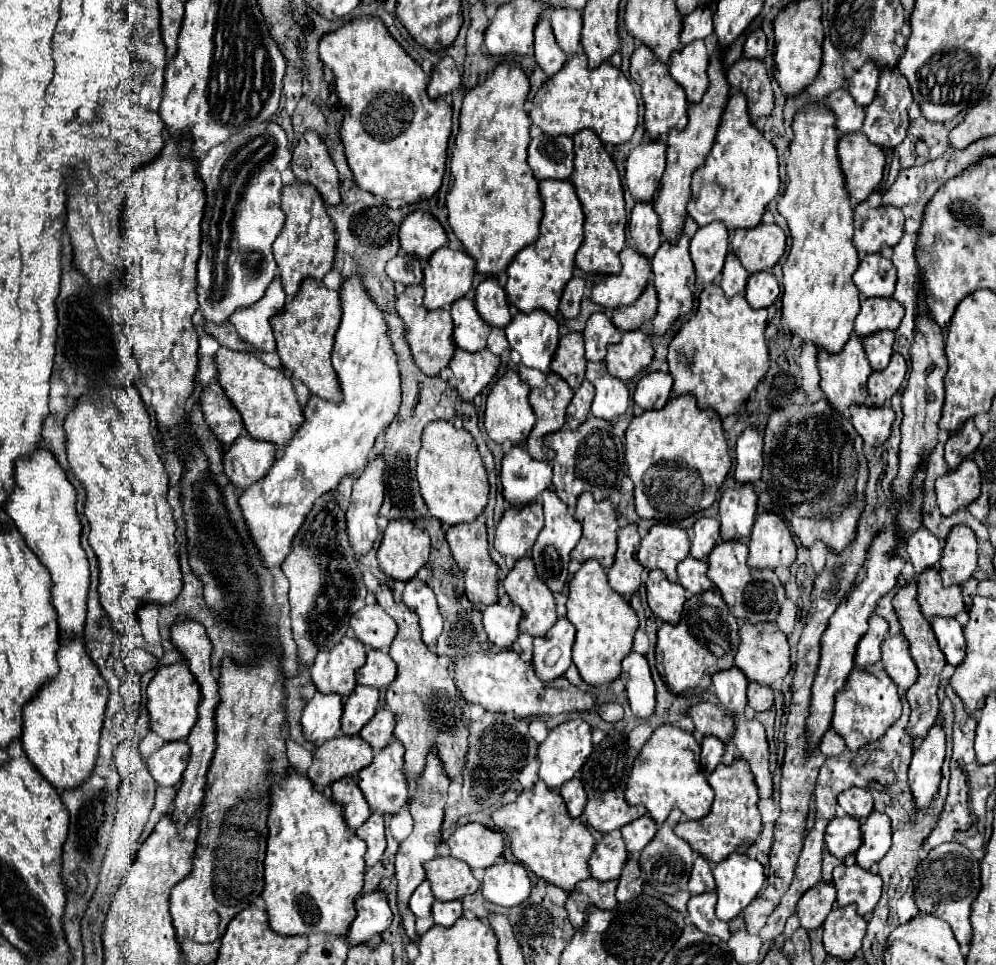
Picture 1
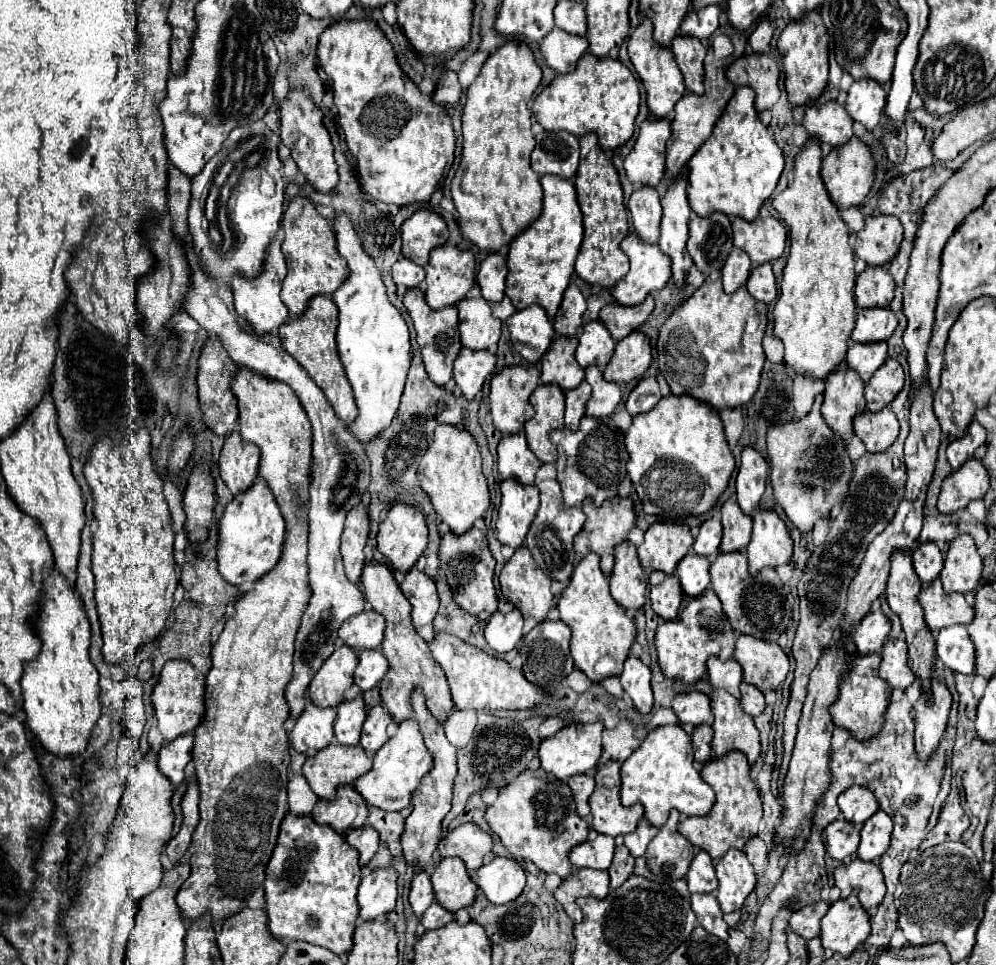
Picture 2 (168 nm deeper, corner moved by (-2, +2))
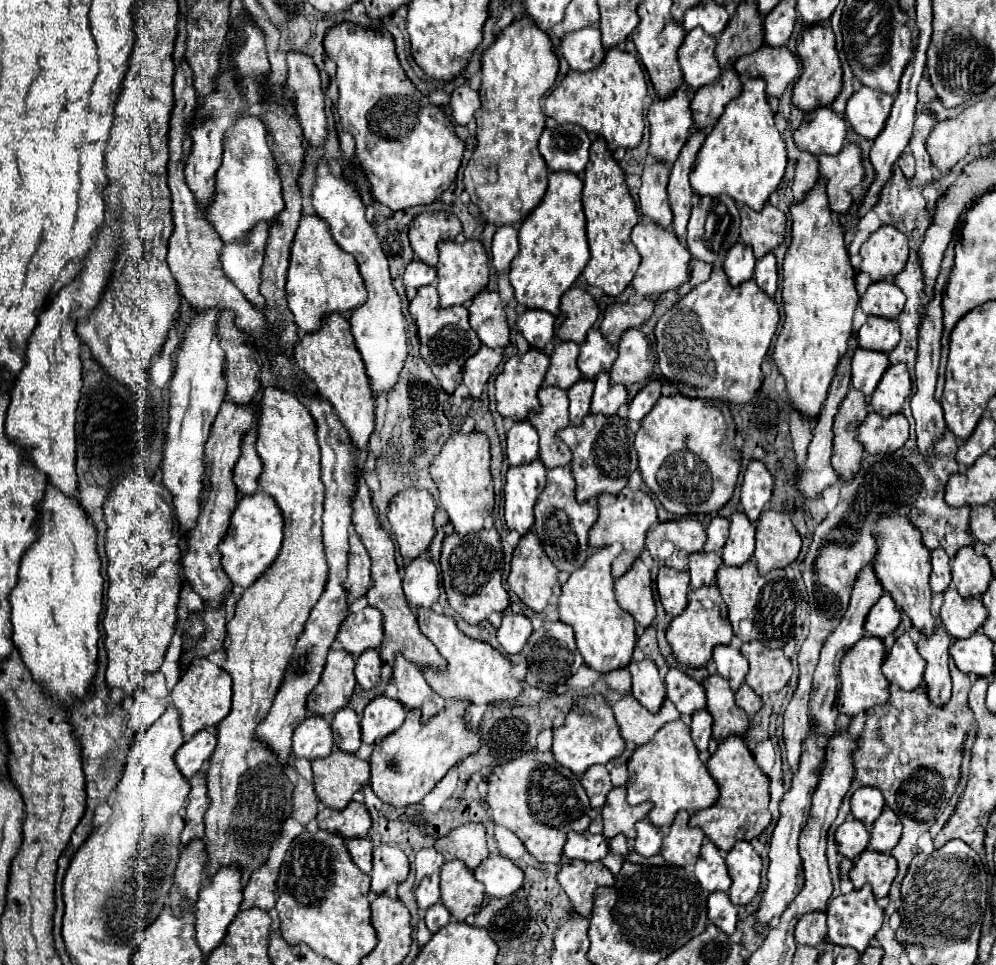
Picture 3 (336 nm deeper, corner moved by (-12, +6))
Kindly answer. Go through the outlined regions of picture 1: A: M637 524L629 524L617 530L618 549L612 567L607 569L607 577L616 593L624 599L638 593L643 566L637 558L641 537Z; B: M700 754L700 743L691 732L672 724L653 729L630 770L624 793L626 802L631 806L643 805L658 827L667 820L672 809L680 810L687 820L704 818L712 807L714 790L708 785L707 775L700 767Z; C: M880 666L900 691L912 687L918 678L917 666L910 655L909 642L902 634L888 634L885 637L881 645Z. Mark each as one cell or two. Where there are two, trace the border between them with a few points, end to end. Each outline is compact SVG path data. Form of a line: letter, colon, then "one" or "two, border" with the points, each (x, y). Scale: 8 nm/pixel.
A: one
B: one
C: one

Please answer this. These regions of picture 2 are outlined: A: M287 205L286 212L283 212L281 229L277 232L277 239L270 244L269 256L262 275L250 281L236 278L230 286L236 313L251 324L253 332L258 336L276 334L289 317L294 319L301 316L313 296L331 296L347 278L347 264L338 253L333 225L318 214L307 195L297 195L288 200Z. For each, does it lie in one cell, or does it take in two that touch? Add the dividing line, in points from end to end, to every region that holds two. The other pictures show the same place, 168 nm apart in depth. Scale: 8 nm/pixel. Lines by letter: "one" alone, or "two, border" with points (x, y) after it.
A: two, border (280, 229), (280, 248), (286, 267), (280, 284), (280, 298), (287, 307), (289, 316)

